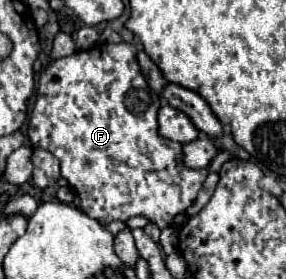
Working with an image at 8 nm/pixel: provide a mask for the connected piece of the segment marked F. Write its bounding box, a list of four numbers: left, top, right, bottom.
[28,42,208,228]

